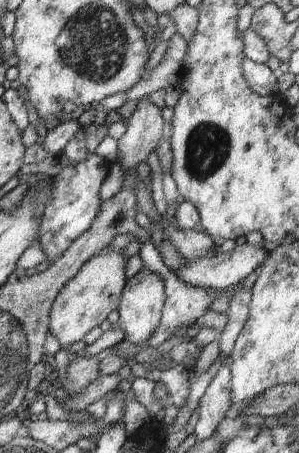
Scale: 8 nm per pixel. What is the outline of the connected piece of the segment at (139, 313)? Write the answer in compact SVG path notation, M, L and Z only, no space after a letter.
M142 268L136 275L129 278L124 285L118 305L119 327L125 333L125 340L133 345L145 345L149 337L159 327L161 310L165 303L165 287L161 276L153 271Z

